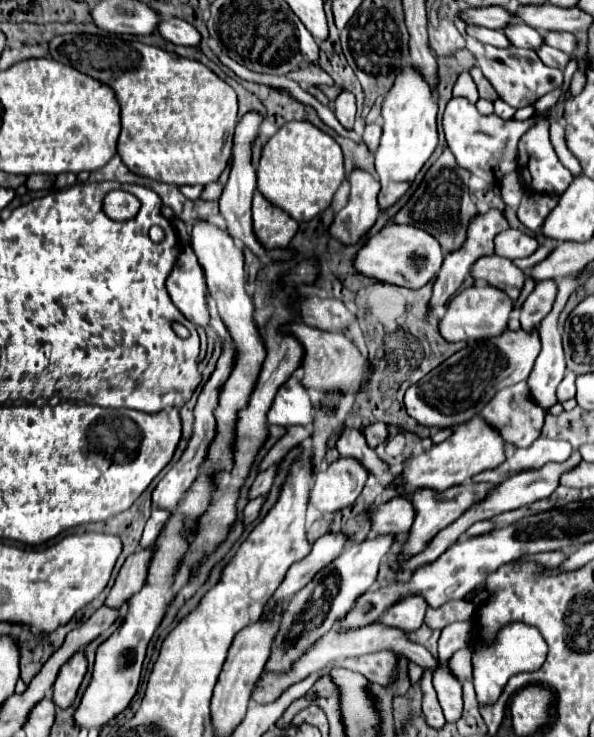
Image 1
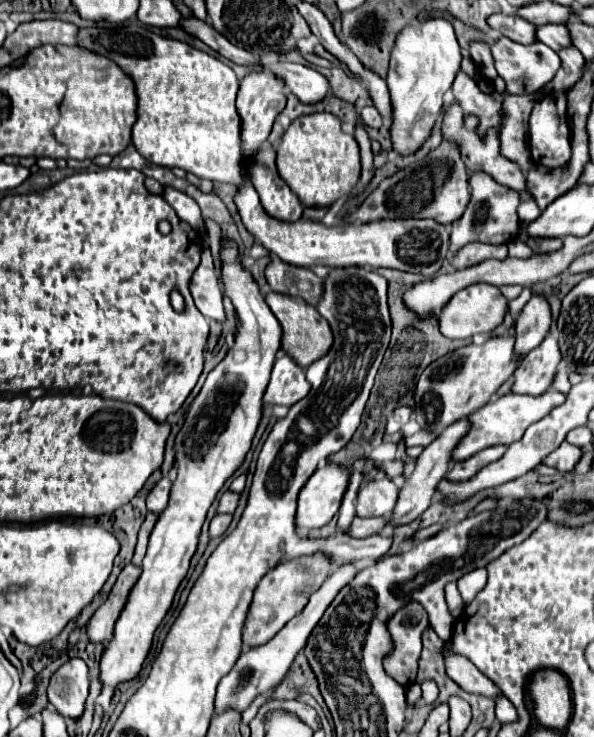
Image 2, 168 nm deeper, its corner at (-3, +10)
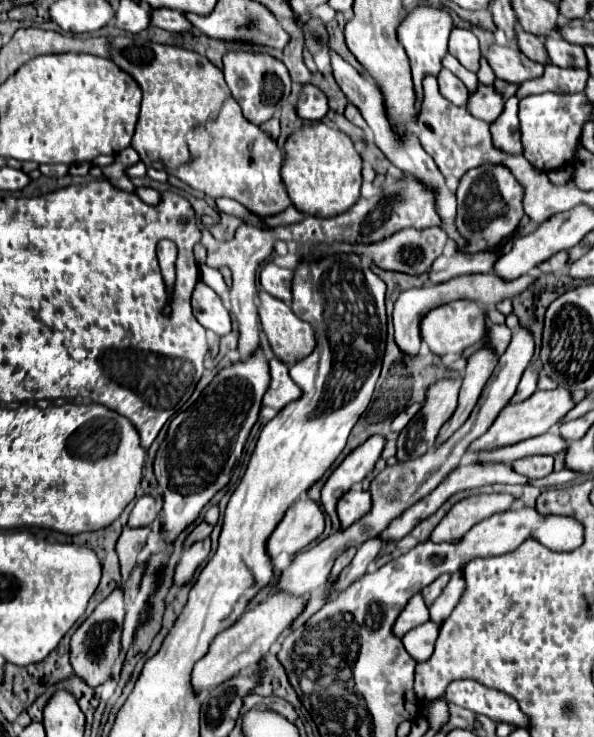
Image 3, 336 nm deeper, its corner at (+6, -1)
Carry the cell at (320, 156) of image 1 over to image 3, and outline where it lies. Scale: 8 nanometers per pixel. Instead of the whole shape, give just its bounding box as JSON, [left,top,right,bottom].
[282,122,362,218]

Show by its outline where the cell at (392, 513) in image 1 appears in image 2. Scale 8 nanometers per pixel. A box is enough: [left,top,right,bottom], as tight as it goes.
[357,479,399,517]

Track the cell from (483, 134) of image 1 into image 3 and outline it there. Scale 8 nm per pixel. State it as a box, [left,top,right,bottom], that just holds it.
[438,68,468,106]

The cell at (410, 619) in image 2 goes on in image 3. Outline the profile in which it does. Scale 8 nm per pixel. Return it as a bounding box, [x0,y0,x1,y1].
[392,594,430,638]

